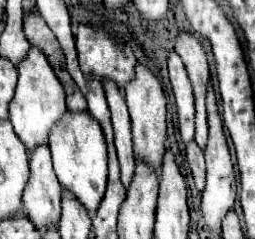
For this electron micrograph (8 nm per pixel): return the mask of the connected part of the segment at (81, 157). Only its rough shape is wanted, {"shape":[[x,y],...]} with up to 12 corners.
{"shape":[[66,112],[48,146],[62,188],[96,212],[106,142],[88,112]]}

